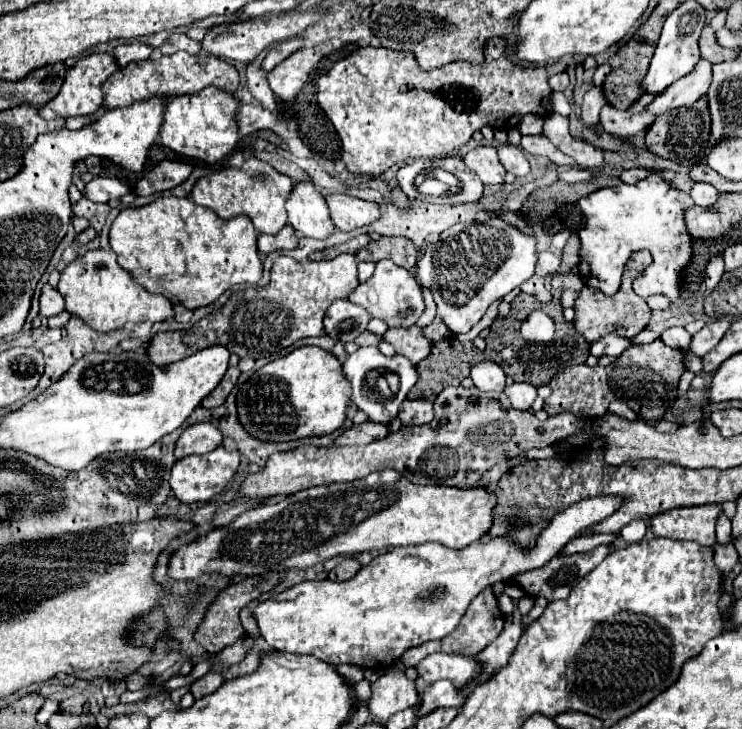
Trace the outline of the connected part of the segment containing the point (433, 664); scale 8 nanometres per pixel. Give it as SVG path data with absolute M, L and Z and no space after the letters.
M434 653L422 659L416 665L416 671L422 679L452 679L462 687L462 683L470 683L470 679L474 679L474 671L478 671L476 663L476 659L466 659L462 655Z

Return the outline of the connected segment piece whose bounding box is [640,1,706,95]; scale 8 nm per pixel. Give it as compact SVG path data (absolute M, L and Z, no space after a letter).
M682 3L678 9L674 9L670 13L670 17L664 21L664 27L662 27L662 35L656 43L656 49L654 49L654 55L652 55L652 61L650 61L650 67L640 83L642 91L648 93L648 95L658 95L662 93L666 87L670 87L674 81L678 81L680 77L688 75L696 63L700 61L700 51L698 51L698 35L700 35L700 29L704 25L704 9L698 5L698 3Z

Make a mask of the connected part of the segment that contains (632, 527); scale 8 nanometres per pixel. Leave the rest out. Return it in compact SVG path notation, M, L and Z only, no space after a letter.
M634 521L634 523L626 525L626 527L620 531L620 535L622 535L622 539L624 539L626 543L642 541L644 533L646 533L646 525L644 525L644 521Z

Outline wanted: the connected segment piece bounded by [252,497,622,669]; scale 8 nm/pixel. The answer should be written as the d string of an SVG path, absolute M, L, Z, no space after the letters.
M592 497L592 499L582 499L570 505L568 509L554 515L550 525L538 535L536 547L532 547L526 553L522 547L518 549L516 543L510 539L490 539L490 537L482 537L478 539L478 543L470 543L468 547L462 547L462 549L450 549L440 543L424 543L418 547L394 547L392 551L372 559L372 563L362 567L350 581L324 579L324 581L298 583L282 593L272 595L268 601L258 603L252 609L252 617L256 617L262 639L266 639L266 643L274 651L314 655L332 665L350 663L350 665L370 667L370 669L382 667L386 663L398 661L402 653L414 645L450 635L458 627L460 619L464 617L470 601L480 591L484 591L486 587L492 587L498 581L506 581L524 571L542 567L568 541L578 537L580 531L610 517L620 505L622 505L622 499L618 497Z

